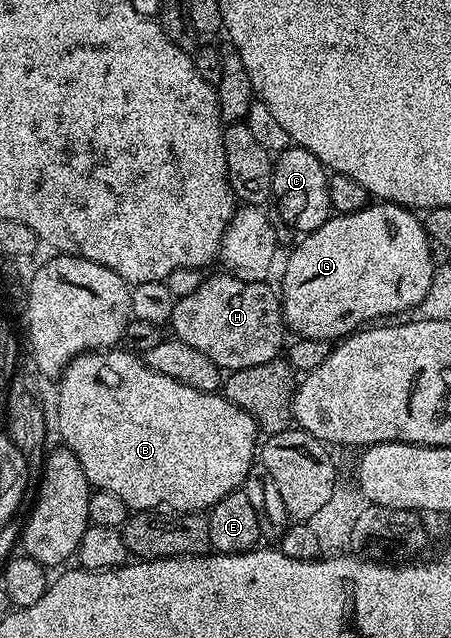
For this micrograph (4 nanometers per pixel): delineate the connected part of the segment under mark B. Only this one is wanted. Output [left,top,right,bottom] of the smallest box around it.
[56,349,258,512]

